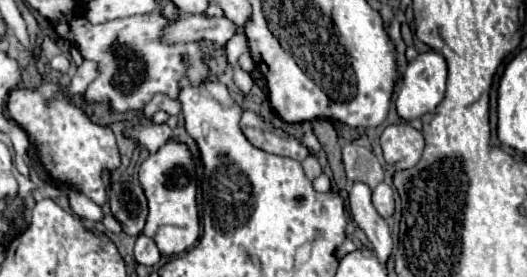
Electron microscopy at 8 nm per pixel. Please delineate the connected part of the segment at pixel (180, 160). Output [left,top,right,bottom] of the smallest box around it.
[140,141,200,257]

